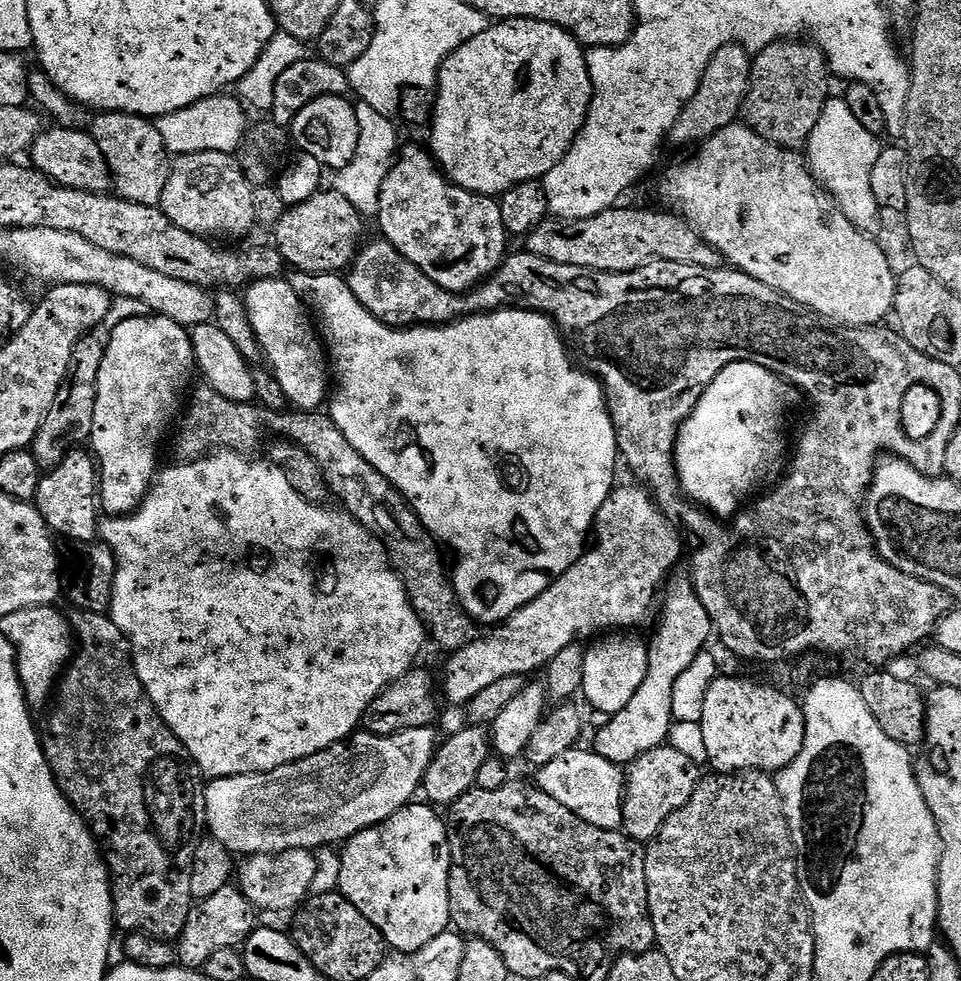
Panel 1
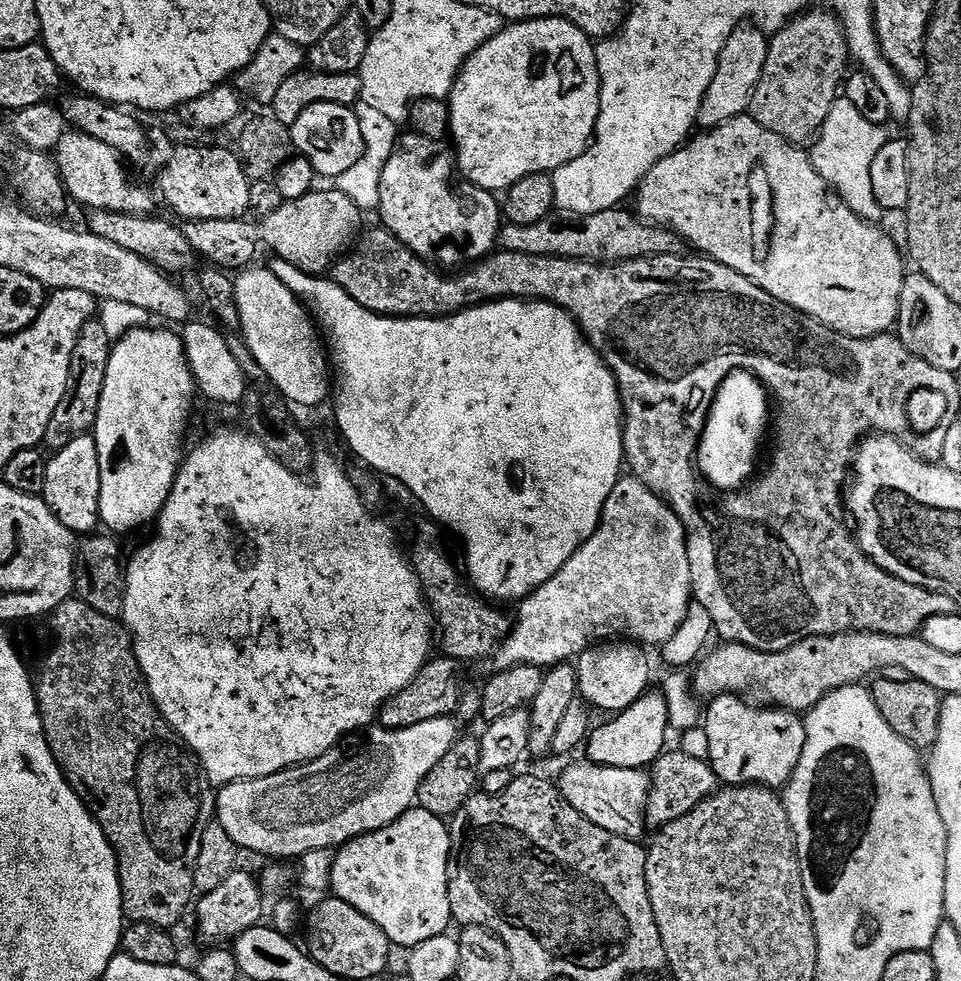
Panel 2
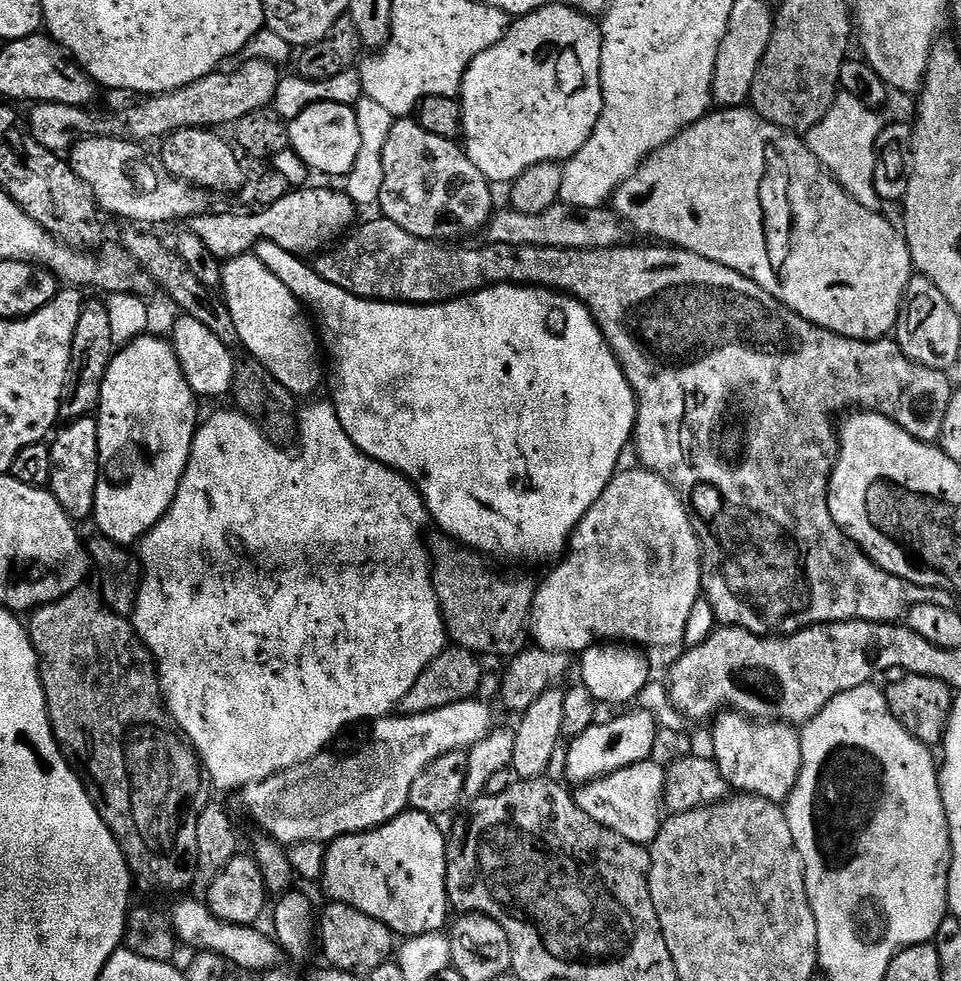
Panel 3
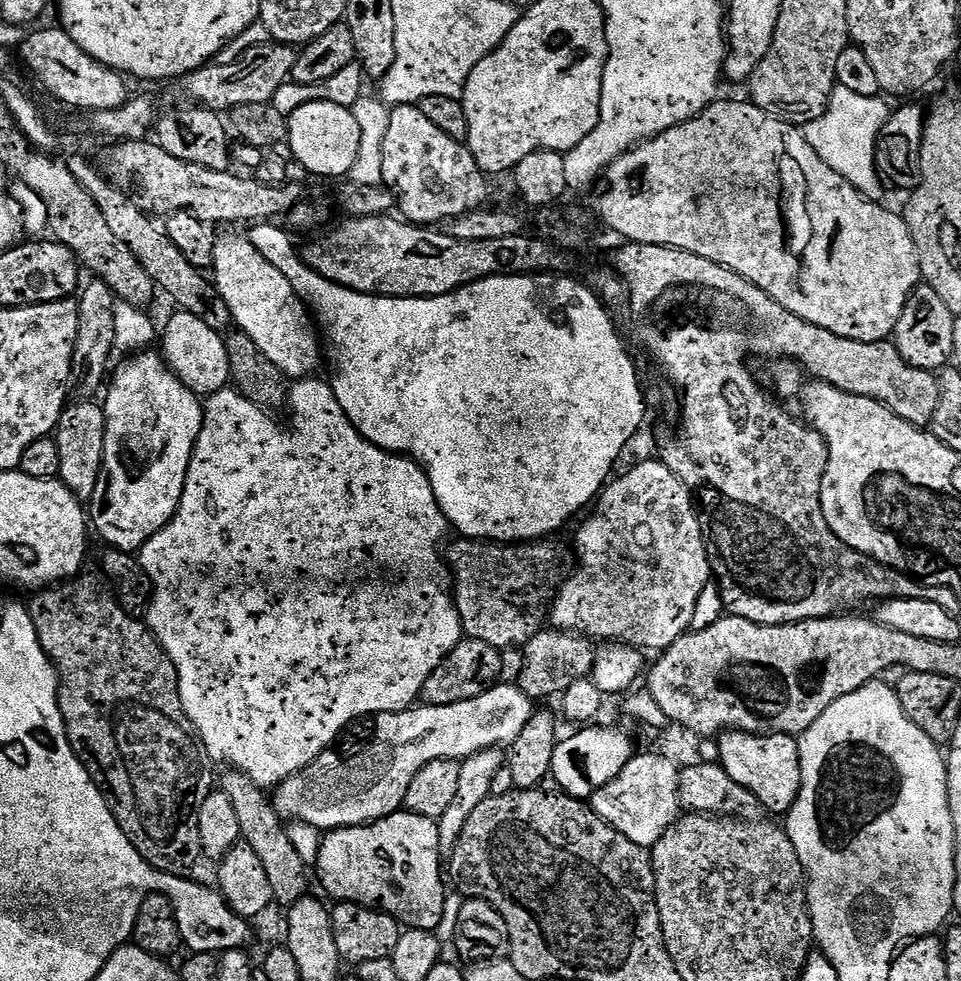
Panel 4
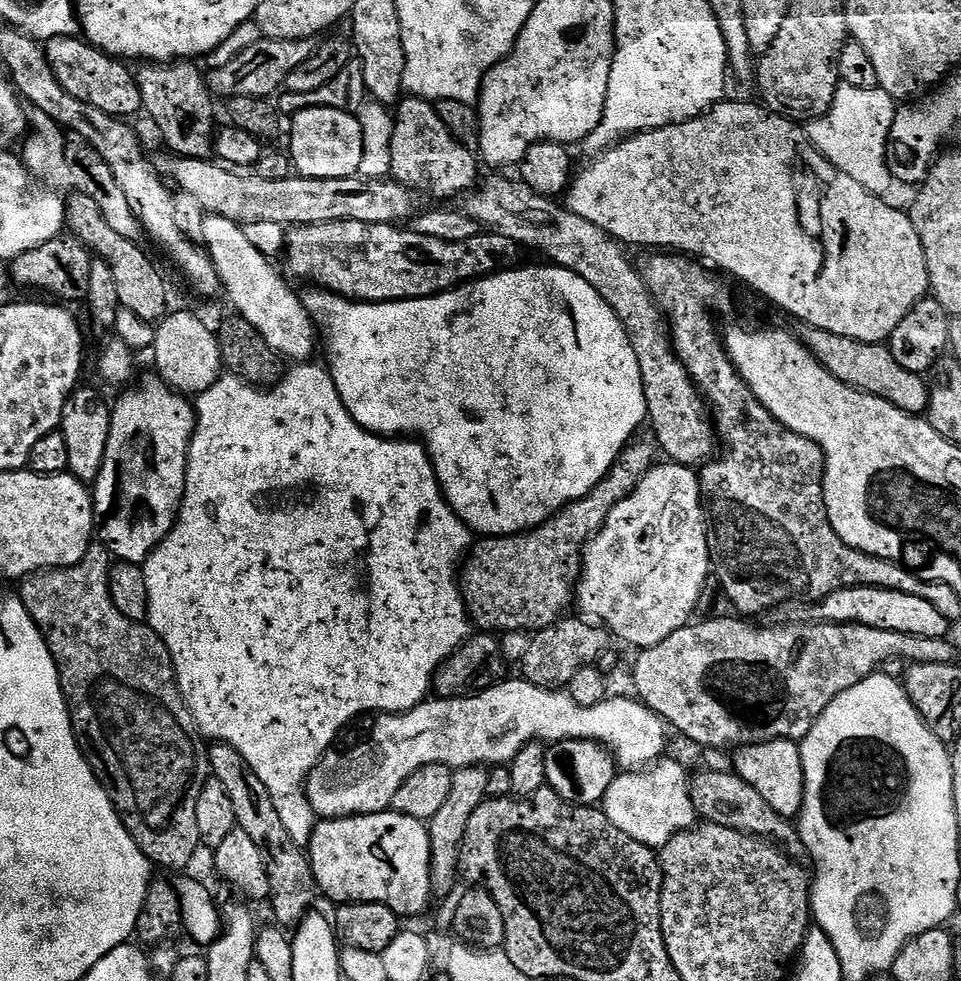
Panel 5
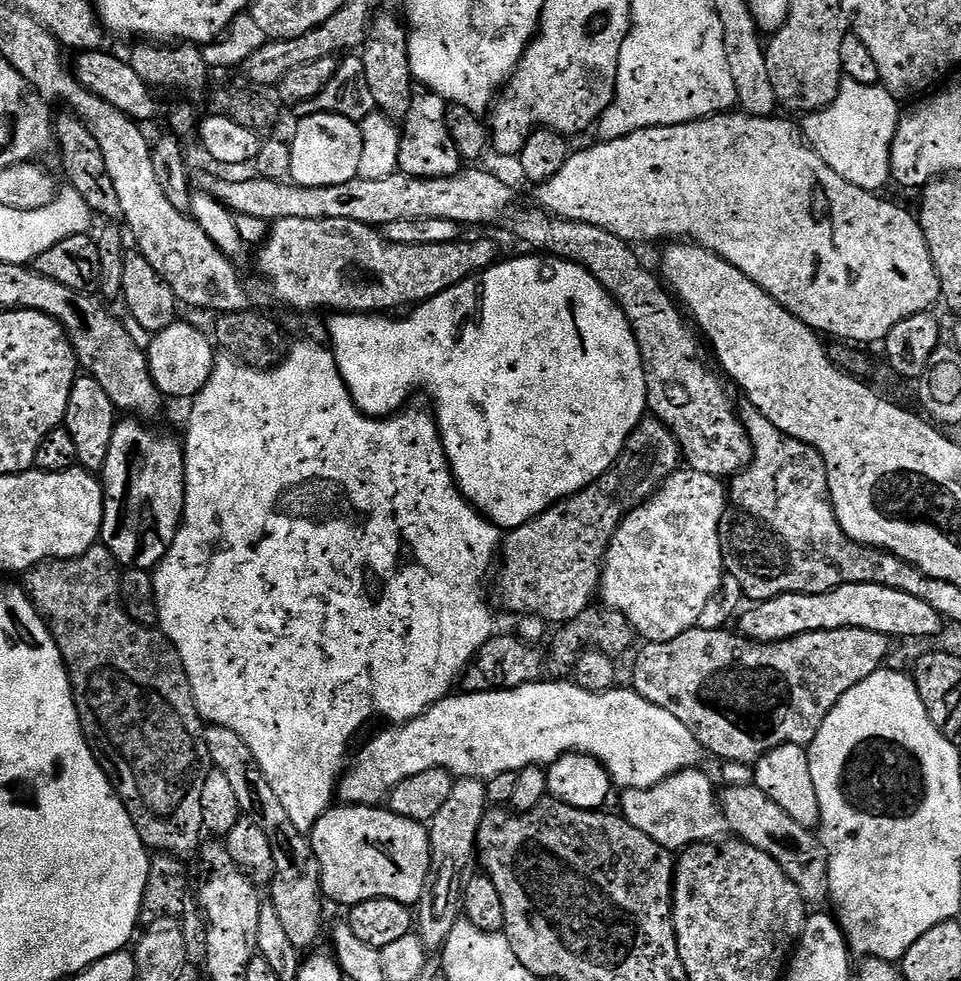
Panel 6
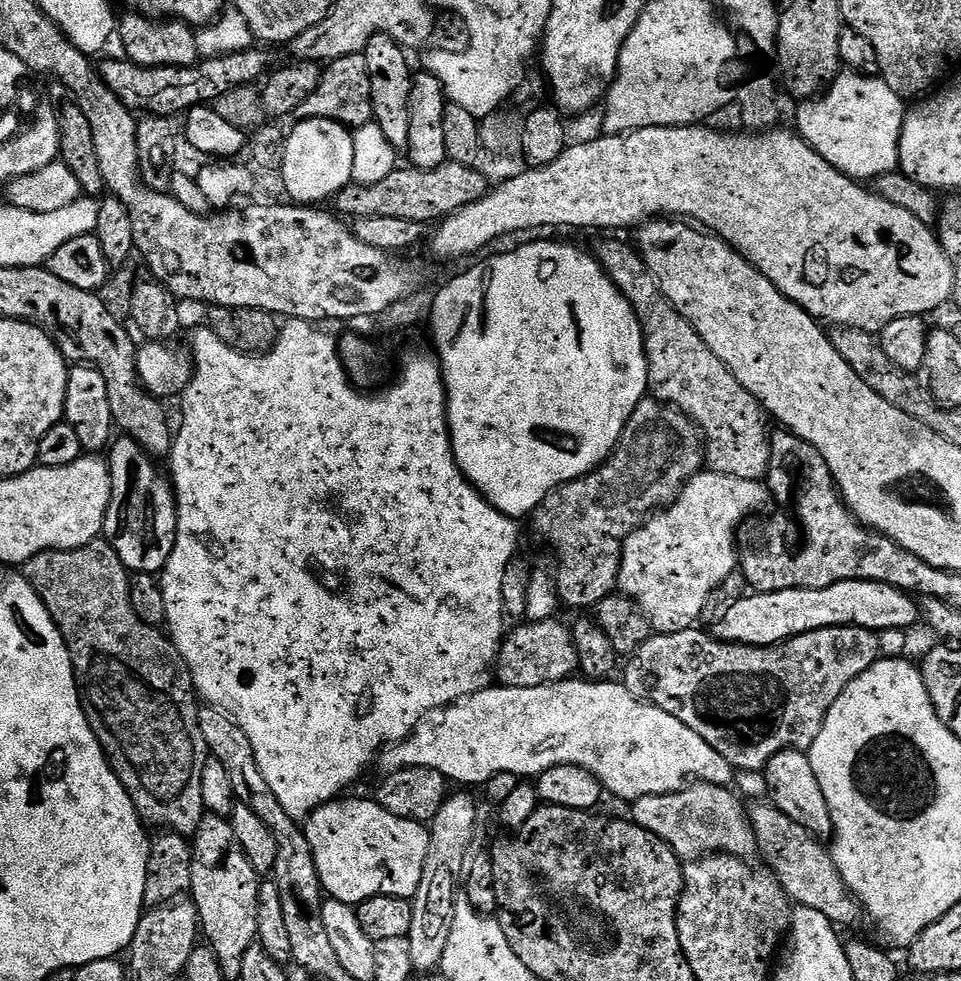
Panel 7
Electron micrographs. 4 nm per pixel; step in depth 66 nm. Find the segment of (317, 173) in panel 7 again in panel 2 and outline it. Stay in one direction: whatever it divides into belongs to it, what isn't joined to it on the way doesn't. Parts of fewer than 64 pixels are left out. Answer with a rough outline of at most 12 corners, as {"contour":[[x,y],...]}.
{"contour":[[315,104],[290,125],[292,147],[322,177],[362,158],[347,104]]}

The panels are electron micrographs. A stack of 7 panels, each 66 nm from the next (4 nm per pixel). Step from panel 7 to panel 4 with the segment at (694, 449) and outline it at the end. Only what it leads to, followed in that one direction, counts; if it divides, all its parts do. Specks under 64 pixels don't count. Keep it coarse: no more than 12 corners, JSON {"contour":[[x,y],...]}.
{"contour":[[555,539],[446,548],[464,636],[523,649],[566,579]]}

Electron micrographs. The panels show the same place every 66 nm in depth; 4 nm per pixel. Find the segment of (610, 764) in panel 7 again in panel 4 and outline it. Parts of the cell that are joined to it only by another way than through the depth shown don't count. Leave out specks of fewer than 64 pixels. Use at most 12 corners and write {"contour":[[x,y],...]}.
{"contour":[[515,683],[375,717],[353,756],[275,785],[285,821],[356,828],[404,808],[414,774],[511,746],[534,702]]}

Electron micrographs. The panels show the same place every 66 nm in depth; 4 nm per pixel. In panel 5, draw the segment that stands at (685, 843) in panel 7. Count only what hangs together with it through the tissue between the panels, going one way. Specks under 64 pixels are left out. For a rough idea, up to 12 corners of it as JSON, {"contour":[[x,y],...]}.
{"contour":[[661,758],[617,775],[602,810],[647,848],[698,823],[690,772]]}

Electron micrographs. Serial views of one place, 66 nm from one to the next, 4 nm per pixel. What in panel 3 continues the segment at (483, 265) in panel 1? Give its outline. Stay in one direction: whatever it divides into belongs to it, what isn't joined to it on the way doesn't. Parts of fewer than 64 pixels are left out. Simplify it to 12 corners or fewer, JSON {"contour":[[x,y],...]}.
{"contour":[[392,121],[383,219],[437,242],[487,229],[493,185],[457,141]]}

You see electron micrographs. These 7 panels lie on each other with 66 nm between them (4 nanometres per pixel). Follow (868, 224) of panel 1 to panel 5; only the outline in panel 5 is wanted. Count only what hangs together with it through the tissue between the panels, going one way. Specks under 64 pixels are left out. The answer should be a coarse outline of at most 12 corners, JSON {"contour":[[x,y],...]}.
{"contour":[[841,84],[808,140],[875,196],[897,101]]}

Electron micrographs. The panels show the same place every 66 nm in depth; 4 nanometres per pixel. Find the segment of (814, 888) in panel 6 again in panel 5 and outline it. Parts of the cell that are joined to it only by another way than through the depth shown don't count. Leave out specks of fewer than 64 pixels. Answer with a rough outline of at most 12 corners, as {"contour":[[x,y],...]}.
{"contour":[[700,770],[692,801],[705,821],[770,838],[796,854],[800,833],[735,771]]}

